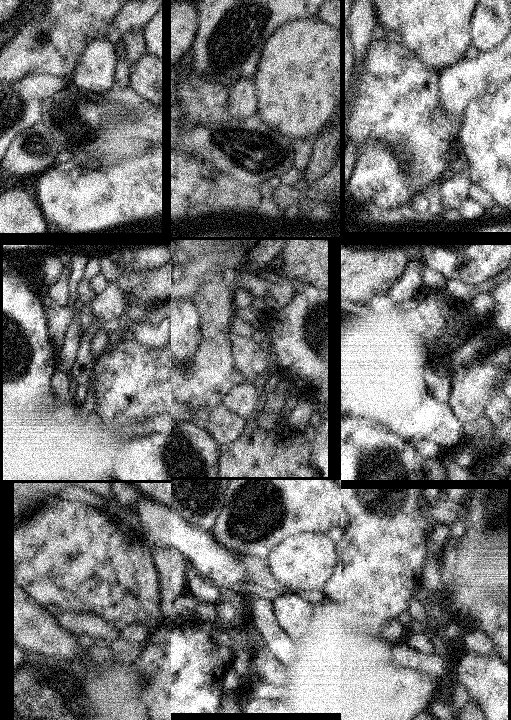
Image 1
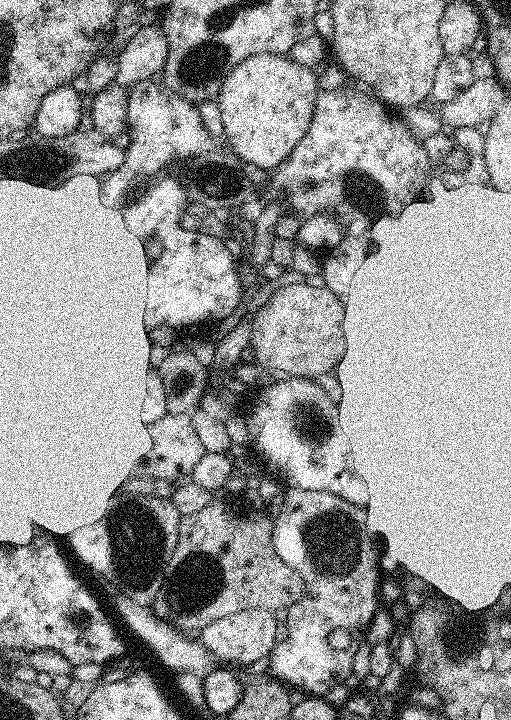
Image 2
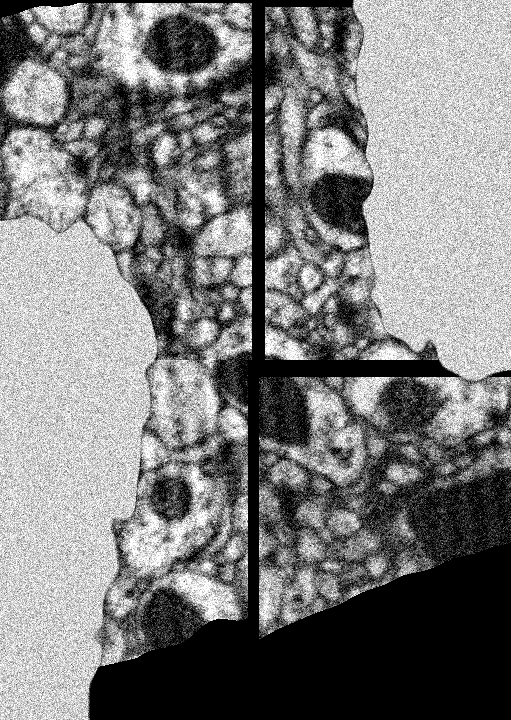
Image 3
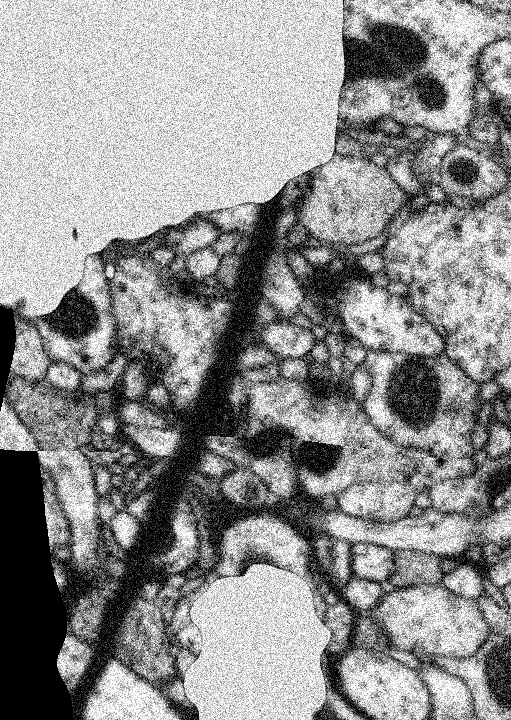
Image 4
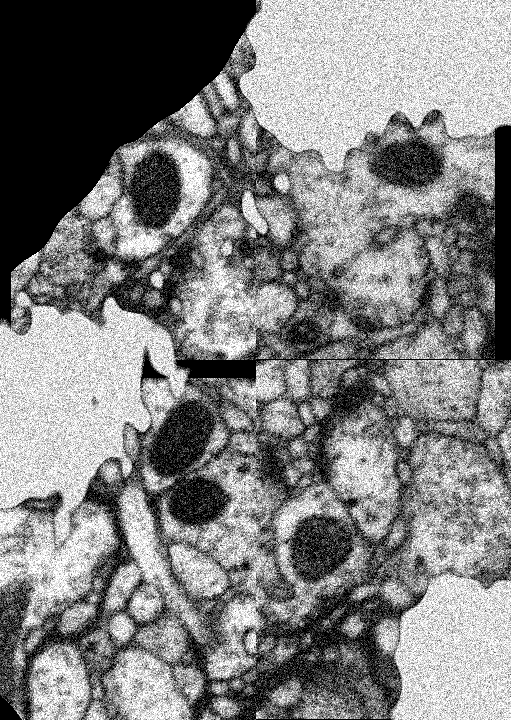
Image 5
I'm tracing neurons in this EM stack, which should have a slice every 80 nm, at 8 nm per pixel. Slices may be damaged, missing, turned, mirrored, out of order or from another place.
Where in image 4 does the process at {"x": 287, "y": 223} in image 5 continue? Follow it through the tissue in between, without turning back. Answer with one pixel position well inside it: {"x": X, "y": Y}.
{"x": 203, "y": 234}

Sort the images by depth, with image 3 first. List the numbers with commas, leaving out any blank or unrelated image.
3, 1, 2, 5, 4

